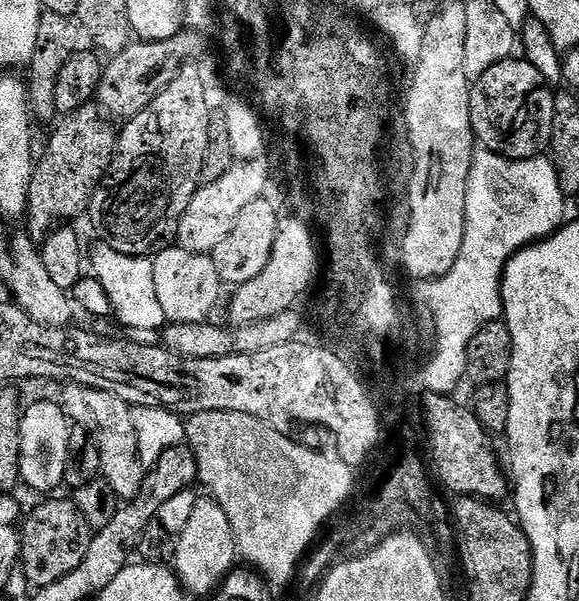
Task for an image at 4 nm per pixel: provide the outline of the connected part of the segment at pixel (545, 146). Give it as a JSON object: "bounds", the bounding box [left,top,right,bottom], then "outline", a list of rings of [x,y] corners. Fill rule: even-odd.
{"bounds":[470,57,556,159],"outline":[[[513,57],[498,61],[498,65],[490,65],[482,77],[471,84],[470,93],[470,125],[476,134],[476,142],[485,151],[493,151],[507,159],[535,159],[543,156],[552,145],[554,129],[554,101],[556,95],[546,77],[534,69],[527,59]]]}

